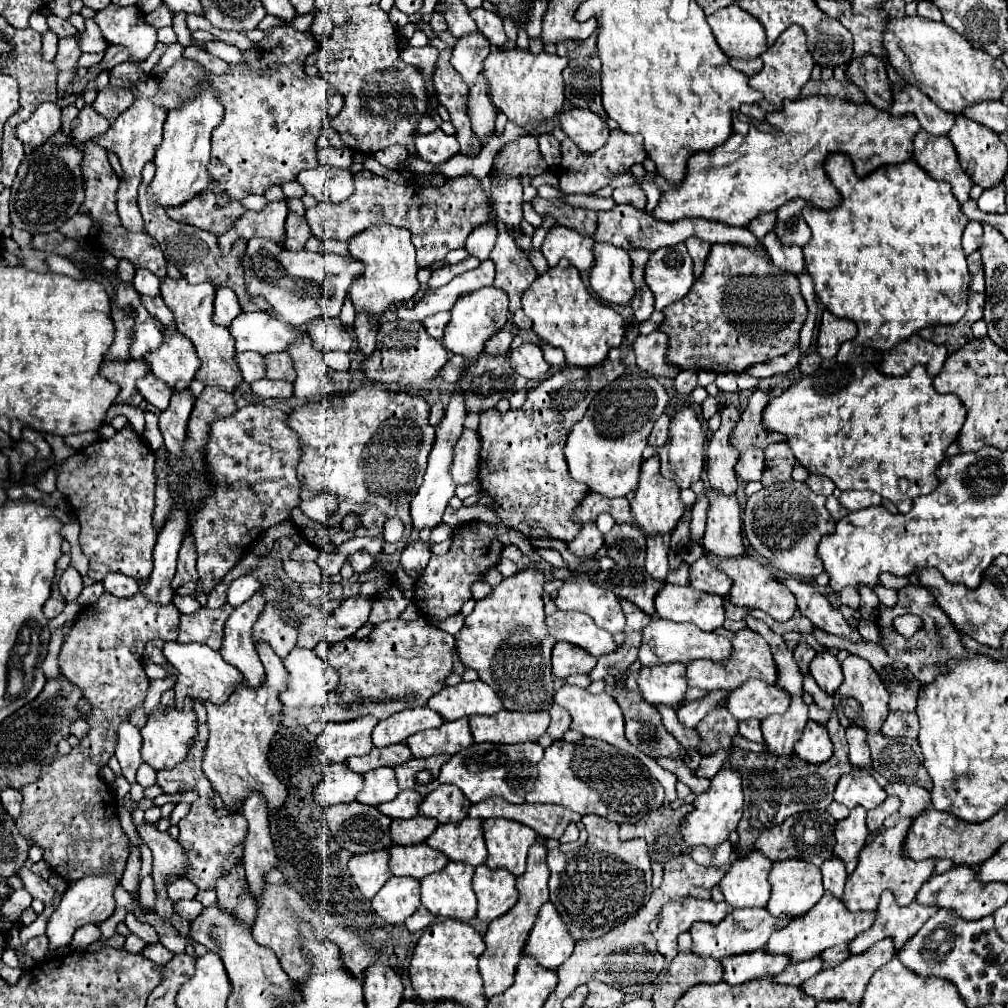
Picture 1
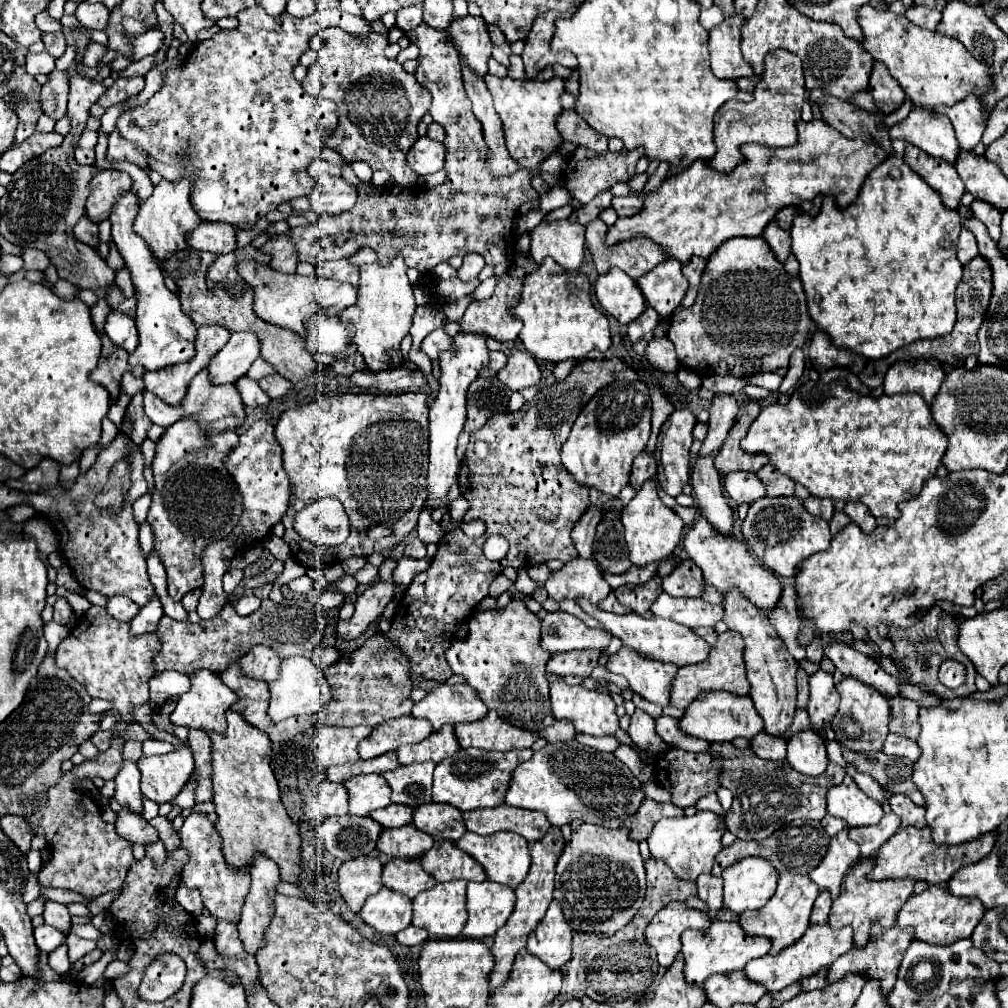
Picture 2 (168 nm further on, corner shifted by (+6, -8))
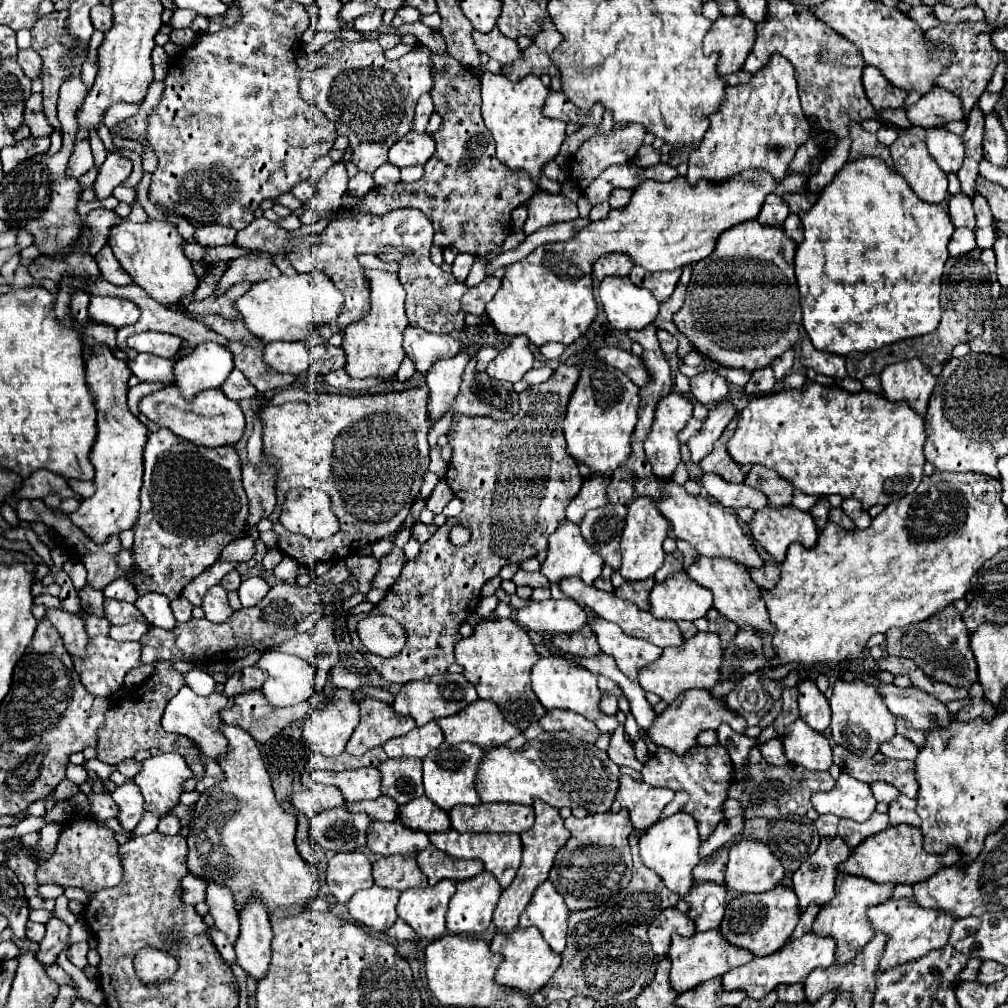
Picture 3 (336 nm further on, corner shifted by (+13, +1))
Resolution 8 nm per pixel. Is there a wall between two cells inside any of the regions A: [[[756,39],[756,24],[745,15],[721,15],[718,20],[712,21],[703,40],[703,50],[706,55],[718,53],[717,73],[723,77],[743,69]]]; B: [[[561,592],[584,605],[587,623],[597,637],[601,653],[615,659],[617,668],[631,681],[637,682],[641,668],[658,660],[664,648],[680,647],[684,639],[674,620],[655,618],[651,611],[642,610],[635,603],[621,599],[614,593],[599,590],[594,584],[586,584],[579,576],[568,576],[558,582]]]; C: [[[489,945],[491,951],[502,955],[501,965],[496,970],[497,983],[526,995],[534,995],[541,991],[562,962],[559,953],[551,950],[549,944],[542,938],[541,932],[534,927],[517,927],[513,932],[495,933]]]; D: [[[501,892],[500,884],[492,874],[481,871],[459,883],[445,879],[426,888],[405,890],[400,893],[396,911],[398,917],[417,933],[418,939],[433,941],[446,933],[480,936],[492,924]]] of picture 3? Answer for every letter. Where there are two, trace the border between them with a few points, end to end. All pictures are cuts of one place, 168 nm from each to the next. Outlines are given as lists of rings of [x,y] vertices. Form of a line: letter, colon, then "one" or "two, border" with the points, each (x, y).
A: one
B: two, border (584, 606), (587, 605), (600, 617), (616, 623), (626, 633), (646, 639), (662, 649)
C: one
D: two, border (458, 883), (448, 901), (445, 913), (445, 925), (448, 932)

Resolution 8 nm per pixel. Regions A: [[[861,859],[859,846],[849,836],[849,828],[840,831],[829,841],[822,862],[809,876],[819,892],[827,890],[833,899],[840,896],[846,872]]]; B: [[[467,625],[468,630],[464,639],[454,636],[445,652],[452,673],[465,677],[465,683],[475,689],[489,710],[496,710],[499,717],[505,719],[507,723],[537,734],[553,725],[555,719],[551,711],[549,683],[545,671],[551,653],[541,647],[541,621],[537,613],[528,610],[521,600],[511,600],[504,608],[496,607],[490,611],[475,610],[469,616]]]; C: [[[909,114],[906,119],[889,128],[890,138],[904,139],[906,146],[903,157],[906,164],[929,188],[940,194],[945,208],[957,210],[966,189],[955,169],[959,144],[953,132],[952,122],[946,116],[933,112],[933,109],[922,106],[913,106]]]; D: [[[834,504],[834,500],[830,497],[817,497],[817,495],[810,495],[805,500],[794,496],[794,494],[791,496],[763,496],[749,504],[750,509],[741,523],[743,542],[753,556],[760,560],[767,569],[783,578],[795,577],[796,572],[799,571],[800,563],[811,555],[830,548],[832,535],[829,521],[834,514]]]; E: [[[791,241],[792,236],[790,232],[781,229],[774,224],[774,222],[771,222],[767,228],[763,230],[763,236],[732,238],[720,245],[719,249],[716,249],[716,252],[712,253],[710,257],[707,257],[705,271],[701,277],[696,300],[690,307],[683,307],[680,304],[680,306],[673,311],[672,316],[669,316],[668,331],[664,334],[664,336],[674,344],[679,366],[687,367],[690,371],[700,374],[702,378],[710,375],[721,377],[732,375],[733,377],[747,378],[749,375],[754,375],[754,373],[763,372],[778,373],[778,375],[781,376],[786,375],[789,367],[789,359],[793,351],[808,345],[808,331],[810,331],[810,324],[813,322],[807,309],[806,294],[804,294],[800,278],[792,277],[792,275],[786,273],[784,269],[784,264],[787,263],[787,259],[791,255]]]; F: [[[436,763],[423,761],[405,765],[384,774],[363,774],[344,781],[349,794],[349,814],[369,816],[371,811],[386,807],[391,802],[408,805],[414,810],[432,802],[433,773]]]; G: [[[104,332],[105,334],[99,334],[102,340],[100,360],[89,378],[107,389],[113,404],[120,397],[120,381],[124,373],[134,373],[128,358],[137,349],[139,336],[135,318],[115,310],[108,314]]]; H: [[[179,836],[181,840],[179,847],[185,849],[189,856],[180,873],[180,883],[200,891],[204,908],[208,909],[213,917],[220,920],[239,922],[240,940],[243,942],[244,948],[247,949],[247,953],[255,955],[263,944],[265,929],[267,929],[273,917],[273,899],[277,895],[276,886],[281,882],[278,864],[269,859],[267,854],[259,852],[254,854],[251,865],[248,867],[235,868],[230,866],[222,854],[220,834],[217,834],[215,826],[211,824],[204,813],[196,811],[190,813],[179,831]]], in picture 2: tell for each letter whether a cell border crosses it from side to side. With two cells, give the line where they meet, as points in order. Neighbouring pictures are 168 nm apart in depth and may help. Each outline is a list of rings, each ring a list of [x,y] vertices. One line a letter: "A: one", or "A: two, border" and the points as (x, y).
A: one
B: one
C: two, border (906, 144), (910, 142), (932, 156), (938, 156), (954, 164)
D: two, border (803, 500), (803, 506), (808, 511), (828, 522)
E: two, border (763, 236), (762, 238), (771, 252), (783, 264)
F: two, border (382, 774), (381, 776), (390, 789), (391, 801)
G: two, border (104, 334), (114, 344), (129, 353)
H: two, border (248, 867), (250, 884), (240, 909), (239, 921)

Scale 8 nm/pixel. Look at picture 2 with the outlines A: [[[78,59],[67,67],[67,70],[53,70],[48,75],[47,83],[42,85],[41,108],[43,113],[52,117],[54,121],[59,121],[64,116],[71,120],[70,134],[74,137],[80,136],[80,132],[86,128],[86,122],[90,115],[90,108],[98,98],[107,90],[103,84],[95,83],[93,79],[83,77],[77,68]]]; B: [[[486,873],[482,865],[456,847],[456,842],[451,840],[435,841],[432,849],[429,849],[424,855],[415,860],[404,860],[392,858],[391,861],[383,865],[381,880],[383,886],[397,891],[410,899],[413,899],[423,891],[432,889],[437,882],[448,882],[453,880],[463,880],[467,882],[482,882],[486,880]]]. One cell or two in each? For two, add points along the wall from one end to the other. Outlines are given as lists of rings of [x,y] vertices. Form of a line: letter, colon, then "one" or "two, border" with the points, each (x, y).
A: two, border (68, 70), (68, 93), (67, 115)
B: two, border (419, 859), (421, 866), (437, 881)

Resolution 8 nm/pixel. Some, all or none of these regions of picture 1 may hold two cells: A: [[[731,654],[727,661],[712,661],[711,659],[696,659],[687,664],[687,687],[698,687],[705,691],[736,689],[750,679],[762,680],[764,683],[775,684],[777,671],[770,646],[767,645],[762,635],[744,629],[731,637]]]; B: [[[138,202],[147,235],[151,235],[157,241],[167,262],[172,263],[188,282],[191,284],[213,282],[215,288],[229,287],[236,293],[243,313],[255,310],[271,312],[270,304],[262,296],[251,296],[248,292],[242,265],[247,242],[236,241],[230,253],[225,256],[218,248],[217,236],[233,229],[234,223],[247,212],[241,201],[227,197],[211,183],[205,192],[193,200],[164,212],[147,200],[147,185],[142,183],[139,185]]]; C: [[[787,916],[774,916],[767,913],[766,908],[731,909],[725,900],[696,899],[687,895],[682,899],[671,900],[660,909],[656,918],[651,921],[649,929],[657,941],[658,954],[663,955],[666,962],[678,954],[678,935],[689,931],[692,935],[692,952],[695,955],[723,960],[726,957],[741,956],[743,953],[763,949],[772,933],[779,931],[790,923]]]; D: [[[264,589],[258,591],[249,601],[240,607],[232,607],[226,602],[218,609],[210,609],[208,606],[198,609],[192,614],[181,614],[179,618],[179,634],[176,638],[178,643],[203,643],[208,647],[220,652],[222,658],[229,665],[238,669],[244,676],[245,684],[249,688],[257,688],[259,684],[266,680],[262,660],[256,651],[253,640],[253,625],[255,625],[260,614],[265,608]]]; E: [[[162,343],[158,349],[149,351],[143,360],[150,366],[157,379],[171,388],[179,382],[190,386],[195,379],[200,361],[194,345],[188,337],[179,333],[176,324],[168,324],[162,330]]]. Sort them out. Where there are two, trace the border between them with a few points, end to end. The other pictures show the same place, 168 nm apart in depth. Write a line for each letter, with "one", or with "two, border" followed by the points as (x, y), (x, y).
A: one
B: two, border (166, 212), (173, 220), (191, 224), (216, 236)
C: two, border (732, 909), (714, 923), (706, 921), (694, 922), (689, 927), (689, 931)
D: two, border (235, 608), (225, 620), (219, 650)
E: one

